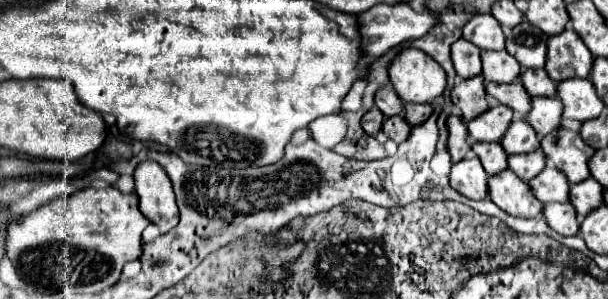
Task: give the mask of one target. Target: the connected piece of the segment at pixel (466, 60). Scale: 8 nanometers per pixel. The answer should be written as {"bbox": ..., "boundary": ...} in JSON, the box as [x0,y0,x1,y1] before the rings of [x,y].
{"bbox":[452,39,482,79],"boundary":[[[460,39],[452,45],[452,61],[456,67],[456,73],[462,79],[470,79],[482,73],[482,61],[480,61],[482,49],[472,45],[466,39]]]}

